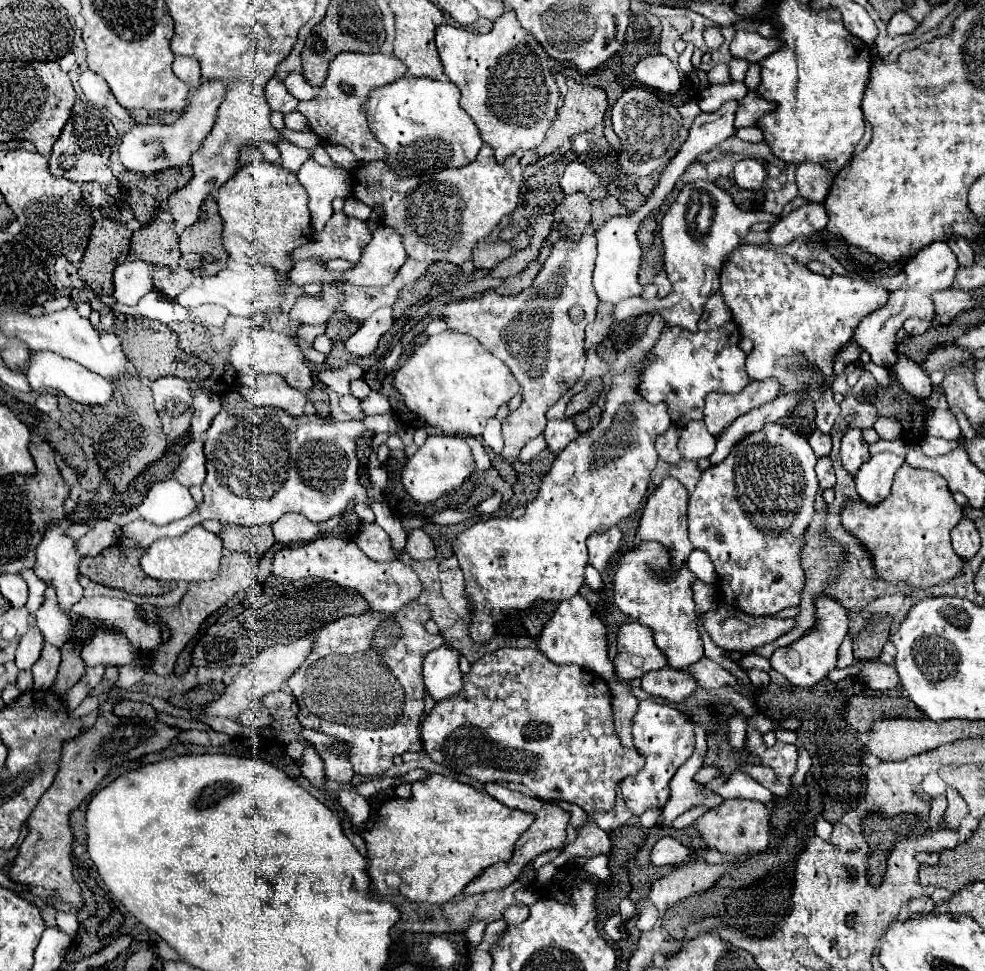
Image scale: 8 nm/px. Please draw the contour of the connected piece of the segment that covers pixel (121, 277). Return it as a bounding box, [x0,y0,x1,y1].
[114,262,156,306]

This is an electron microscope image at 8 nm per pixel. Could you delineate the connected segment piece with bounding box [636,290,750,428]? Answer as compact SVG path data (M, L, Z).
M718 290L708 298L694 334L676 326L666 326L662 330L658 342L646 356L646 364L640 368L640 382L636 386L638 394L650 404L664 402L678 428L684 428L690 420L702 420L704 398L710 392L736 394L750 382L744 368L746 352L740 348L740 338L740 330L732 320L732 310L728 310L728 304Z

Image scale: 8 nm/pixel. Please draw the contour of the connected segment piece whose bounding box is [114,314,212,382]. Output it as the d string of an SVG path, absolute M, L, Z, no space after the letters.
M120 314L120 316L116 316L114 328L116 328L114 332L120 338L128 360L132 362L132 366L136 368L140 378L158 380L158 378L174 374L174 376L180 376L180 378L186 378L186 380L192 380L192 382L200 382L200 380L204 380L212 374L210 364L204 364L204 360L200 360L196 354L184 352L180 348L178 336L165 323L144 317Z

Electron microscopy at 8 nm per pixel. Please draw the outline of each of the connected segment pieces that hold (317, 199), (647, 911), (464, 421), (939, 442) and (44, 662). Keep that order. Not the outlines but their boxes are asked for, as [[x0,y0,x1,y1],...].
[[296,158,352,232],[636,900,658,930],[394,332,520,436],[921,436,958,457],[31,642,60,690]]

